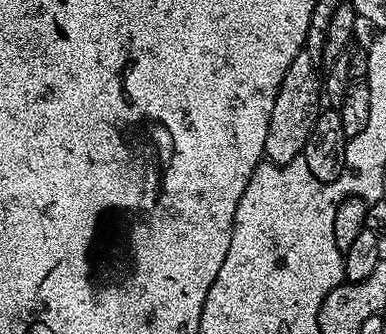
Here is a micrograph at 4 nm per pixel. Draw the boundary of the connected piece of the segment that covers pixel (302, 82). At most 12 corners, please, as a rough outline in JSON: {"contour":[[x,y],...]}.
{"contour":[[307,53],[282,77],[267,162],[303,156],[322,110],[322,75]]}

